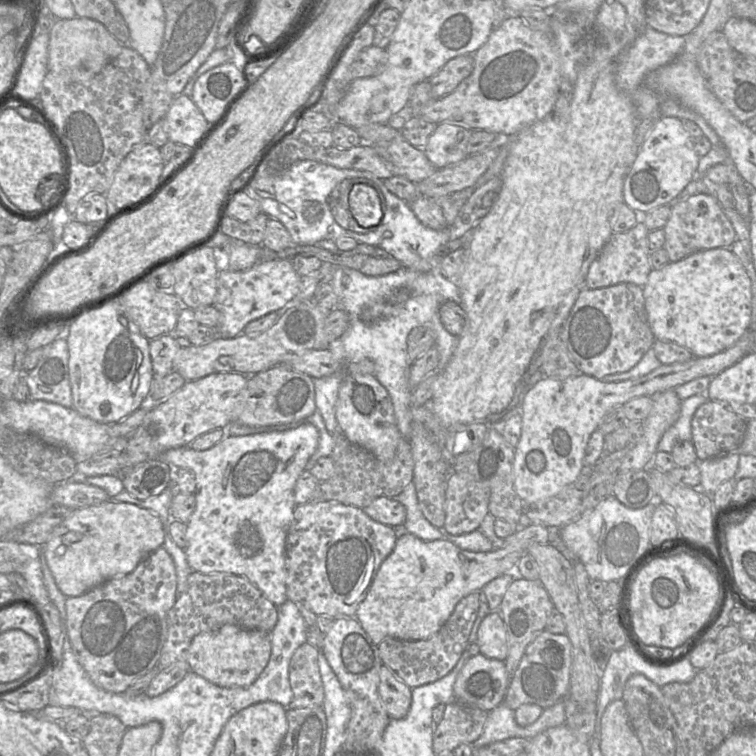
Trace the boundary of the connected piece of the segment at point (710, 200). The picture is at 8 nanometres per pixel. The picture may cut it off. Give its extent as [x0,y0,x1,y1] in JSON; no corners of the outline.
[663,193,736,262]

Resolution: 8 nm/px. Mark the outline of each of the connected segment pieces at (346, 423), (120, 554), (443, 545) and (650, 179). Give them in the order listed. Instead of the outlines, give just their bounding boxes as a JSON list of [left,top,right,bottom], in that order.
[[335,373,402,463],[41,499,166,597],[355,524,548,645],[623,117,699,214]]

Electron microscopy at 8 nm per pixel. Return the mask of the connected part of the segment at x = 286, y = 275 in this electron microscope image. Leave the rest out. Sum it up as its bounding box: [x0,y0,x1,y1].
[212,259,302,337]

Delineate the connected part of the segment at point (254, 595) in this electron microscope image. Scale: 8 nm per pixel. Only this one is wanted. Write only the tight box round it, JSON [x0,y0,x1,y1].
[157,572,278,671]

